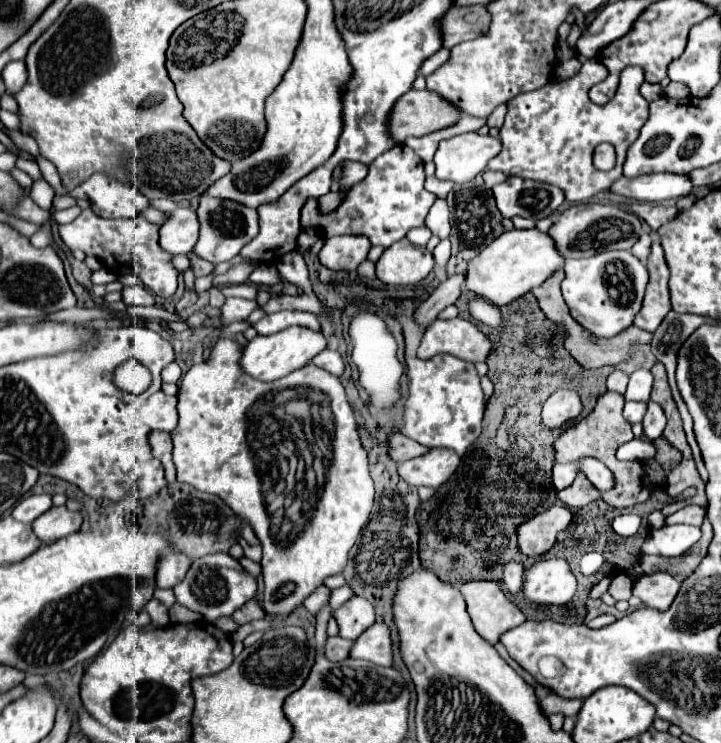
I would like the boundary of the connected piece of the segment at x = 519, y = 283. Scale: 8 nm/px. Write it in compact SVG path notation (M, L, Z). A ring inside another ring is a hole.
M537 228L531 230L509 230L503 236L495 238L487 248L483 248L475 258L467 262L465 286L471 294L489 300L495 306L505 306L515 298L529 292L533 286L545 282L557 268L563 266L563 258L555 252L555 244L545 232Z

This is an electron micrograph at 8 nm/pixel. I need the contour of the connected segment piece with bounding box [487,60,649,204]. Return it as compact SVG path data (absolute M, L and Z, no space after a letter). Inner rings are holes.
M599 60L583 62L583 68L579 70L579 74L565 80L565 82L547 84L539 90L525 92L525 94L511 98L511 102L507 102L505 122L499 128L501 152L495 156L495 160L491 160L487 164L487 168L501 170L507 176L523 176L523 178L531 178L531 180L559 186L559 188L563 188L567 202L573 202L573 204L585 202L585 200L593 198L597 192L607 190L607 186L611 186L611 182L615 182L615 178L623 176L621 170L623 170L623 160L625 160L627 148L637 140L641 126L649 118L649 102L639 92L639 86L643 84L643 70L641 68L637 68L637 70L625 68L623 72L629 72L629 74L621 74L621 84L619 84L617 94L603 106L597 106L589 100L589 88L607 78L607 68ZM601 142L613 144L615 152L617 152L617 166L609 172L599 172L591 162L593 150Z

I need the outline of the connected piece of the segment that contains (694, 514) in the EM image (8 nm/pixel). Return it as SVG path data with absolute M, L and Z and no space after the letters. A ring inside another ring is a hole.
M685 506L679 512L667 516L667 524L691 524L691 526L701 526L705 510L701 506Z

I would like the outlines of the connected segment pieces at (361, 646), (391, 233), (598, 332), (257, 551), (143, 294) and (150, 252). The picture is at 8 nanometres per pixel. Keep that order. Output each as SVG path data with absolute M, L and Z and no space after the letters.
M385 624L369 626L353 644L349 658L369 660L379 666L391 666L391 634Z
M395 144L369 164L365 180L361 184L355 184L349 190L345 202L329 216L319 216L317 199L309 198L301 210L301 226L315 226L317 232L325 234L327 238L337 234L365 234L373 244L389 248L397 240L405 238L411 228L425 224L425 216L429 214L429 208L437 200L437 196L427 192L423 184L423 160L409 146Z
M601 252L591 258L567 260L563 270L565 280L561 282L561 292L565 304L569 306L571 316L585 330L597 338L613 338L633 324L633 318L641 308L649 276L647 268L631 252Z
M241 536L238 538L238 543L244 550L244 555L254 562L260 563L262 558L262 548L260 545L250 546Z
M127 286L121 290L121 294L123 294L125 304L141 304L141 306L153 306L155 304L153 294L149 294L143 286Z
M87 208L73 222L59 226L59 234L71 250L83 250L87 256L99 258L101 264L109 270L113 270L113 266L117 270L117 264L119 266L131 264L131 268L135 268L143 284L151 288L157 296L169 298L177 290L179 272L171 264L173 254L165 252L159 246L159 226L153 222L147 222L143 216L135 216L129 220L123 220L123 218L107 220L97 216L91 208Z

